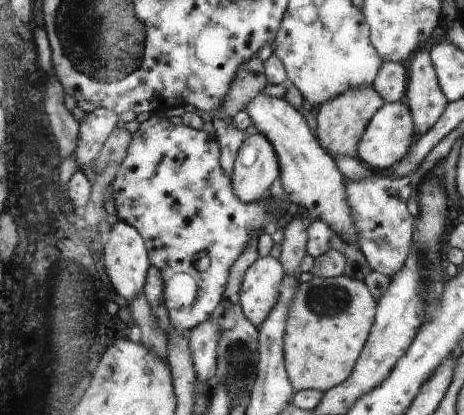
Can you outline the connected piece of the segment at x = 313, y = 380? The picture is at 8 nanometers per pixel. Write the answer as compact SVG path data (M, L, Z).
M346 274L330 278L312 278L308 282L299 282L298 287L300 285L302 291L298 291L298 303L294 303L294 315L290 315L290 335L286 335L285 367L290 367L289 380L296 391L318 390L326 393L350 377L372 329L376 301L370 295L364 281L352 279Z

